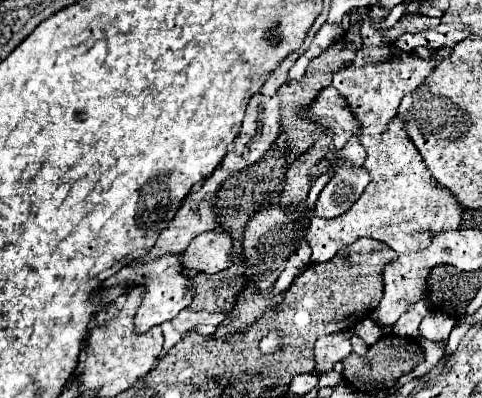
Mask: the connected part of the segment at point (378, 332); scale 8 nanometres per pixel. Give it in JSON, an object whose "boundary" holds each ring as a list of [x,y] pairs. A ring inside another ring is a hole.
{"boundary":[[[365,318],[365,320],[361,320],[361,322],[355,326],[355,334],[357,334],[367,346],[371,346],[371,344],[375,344],[375,342],[383,336],[383,330],[381,330],[375,322],[371,322],[369,318]]]}

